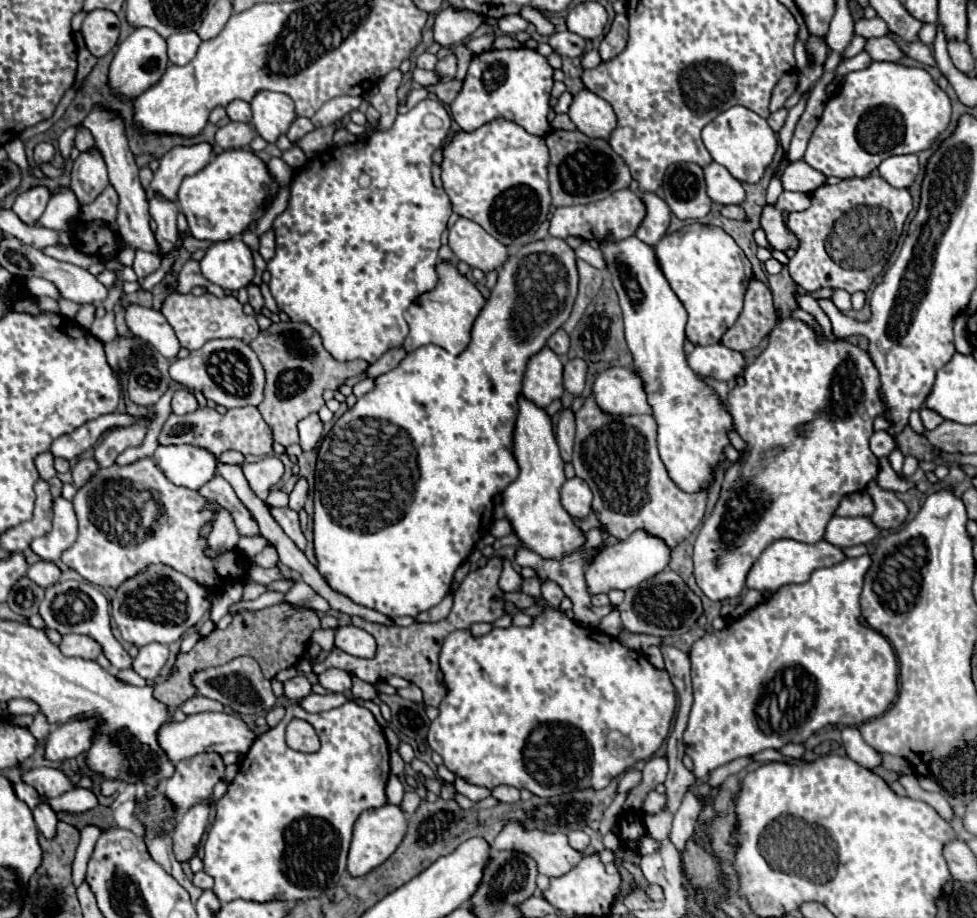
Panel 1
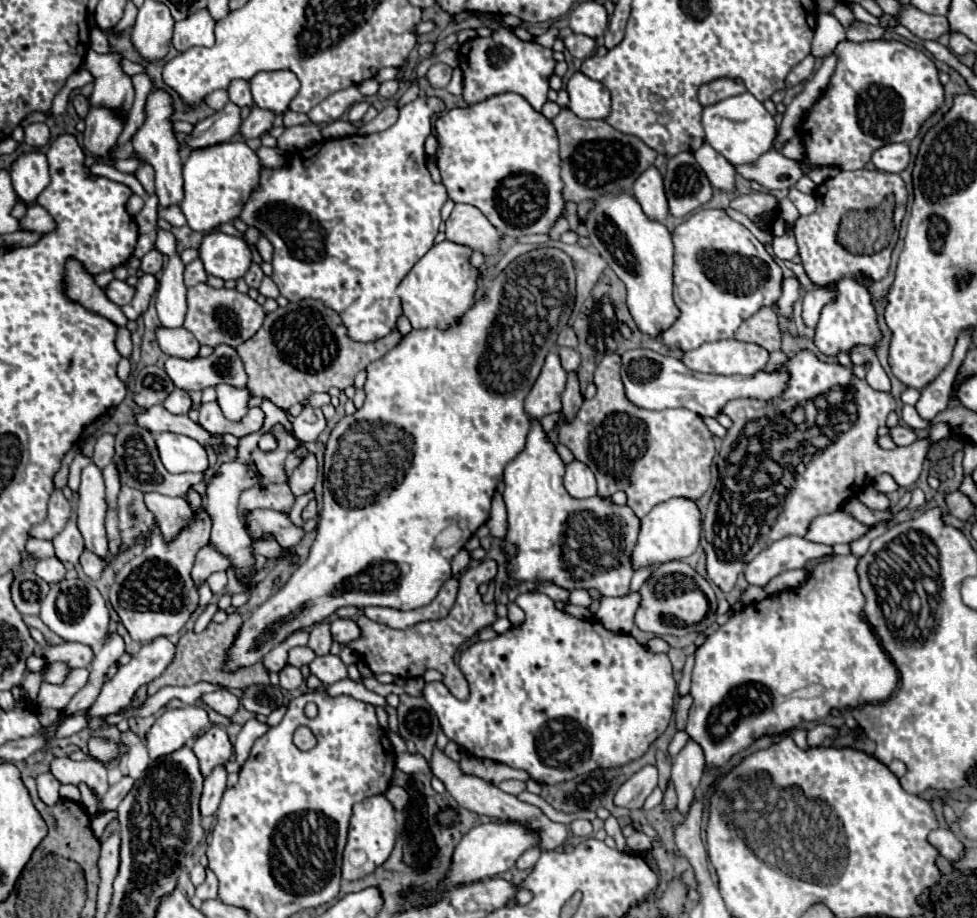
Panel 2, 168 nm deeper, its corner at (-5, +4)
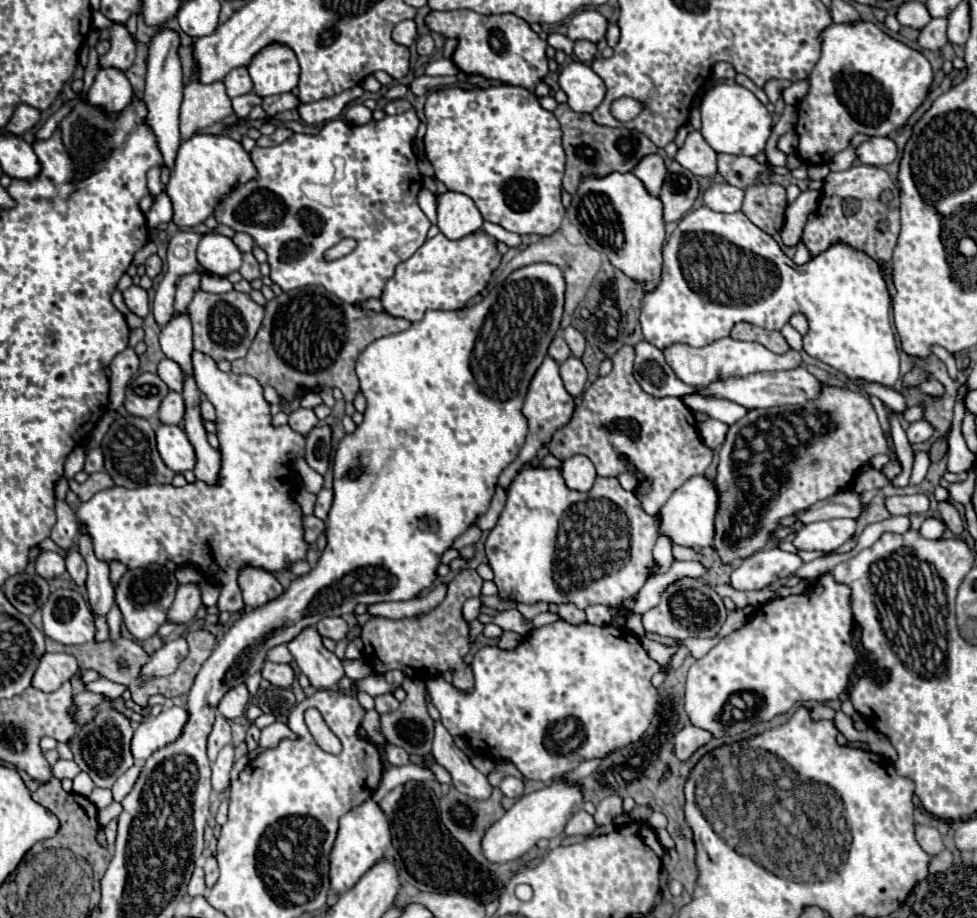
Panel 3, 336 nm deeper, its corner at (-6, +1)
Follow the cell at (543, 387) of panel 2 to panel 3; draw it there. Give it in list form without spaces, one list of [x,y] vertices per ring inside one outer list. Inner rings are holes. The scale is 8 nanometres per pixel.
[[[546,357],[544,363],[542,363],[542,367],[536,371],[536,375],[534,375],[534,379],[532,379],[532,383],[530,383],[530,387],[528,387],[528,395],[526,395],[526,401],[524,401],[524,407],[522,407],[522,413],[524,413],[524,417],[528,419],[528,425],[530,425],[530,433],[528,433],[526,443],[524,443],[520,455],[516,457],[516,461],[510,463],[510,465],[502,471],[502,475],[500,475],[500,479],[498,479],[498,485],[500,485],[502,489],[508,489],[510,481],[514,479],[514,475],[518,473],[518,469],[520,469],[524,463],[532,461],[542,445],[548,445],[550,435],[552,435],[558,427],[562,427],[562,425],[566,425],[566,423],[570,421],[572,411],[574,411],[574,399],[572,399],[572,397],[568,395],[568,391],[564,389],[564,383],[562,383],[562,379],[560,379],[560,365],[558,365],[554,359]]]

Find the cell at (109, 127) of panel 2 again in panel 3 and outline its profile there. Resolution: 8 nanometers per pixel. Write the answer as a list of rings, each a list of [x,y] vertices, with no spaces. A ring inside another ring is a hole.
[[[100,69],[86,99],[104,113],[118,115],[132,103],[132,87],[122,71]]]

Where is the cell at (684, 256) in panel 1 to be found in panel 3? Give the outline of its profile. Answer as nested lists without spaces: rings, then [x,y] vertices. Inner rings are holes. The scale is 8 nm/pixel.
[[[700,207],[690,211],[678,223],[664,247],[662,283],[658,285],[658,291],[644,295],[640,323],[644,339],[658,349],[668,349],[674,343],[706,347],[728,337],[732,327],[740,321],[764,329],[782,329],[794,313],[804,313],[810,321],[810,331],[804,335],[804,351],[810,357],[834,367],[846,377],[860,377],[894,387],[900,377],[900,359],[890,329],[890,293],[878,263],[874,263],[866,253],[838,243],[816,259],[810,259],[806,265],[794,267],[780,245],[754,227],[742,211],[728,215]]]

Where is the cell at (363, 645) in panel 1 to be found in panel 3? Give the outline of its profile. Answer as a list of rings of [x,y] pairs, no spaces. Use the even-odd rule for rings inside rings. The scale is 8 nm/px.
[[[326,617],[326,619],[322,619],[322,623],[318,623],[318,633],[322,637],[342,641],[348,633],[348,623],[342,617]]]

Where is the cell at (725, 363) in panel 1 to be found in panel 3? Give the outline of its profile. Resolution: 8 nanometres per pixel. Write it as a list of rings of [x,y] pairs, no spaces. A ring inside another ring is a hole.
[[[732,337],[720,339],[718,343],[712,343],[710,347],[686,347],[682,343],[676,343],[674,347],[664,351],[666,361],[670,363],[670,367],[674,369],[674,373],[678,375],[678,379],[682,379],[688,385],[694,387],[704,387],[708,383],[712,383],[714,379],[726,379],[730,375],[750,375],[750,373],[758,373],[758,371],[784,371],[784,369],[794,369],[800,365],[800,353],[798,351],[788,351],[784,355],[776,355],[772,351],[768,351],[764,345],[760,343],[748,343],[748,341],[734,341]]]

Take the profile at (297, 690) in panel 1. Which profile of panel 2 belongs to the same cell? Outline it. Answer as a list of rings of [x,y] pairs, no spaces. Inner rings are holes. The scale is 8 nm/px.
[[[287,664],[287,666],[279,672],[279,686],[285,688],[285,690],[295,690],[295,688],[301,686],[301,682],[303,682],[303,676],[301,676],[299,668],[295,668],[295,666],[291,666],[291,664]]]

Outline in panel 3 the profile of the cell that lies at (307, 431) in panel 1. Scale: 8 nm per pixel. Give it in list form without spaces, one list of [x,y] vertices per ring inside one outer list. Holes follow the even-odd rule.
[[[298,409],[288,417],[288,425],[306,437],[318,425],[318,417],[312,409]]]

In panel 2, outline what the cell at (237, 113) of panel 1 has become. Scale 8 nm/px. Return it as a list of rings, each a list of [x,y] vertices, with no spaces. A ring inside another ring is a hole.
[[[233,80],[233,84],[229,84],[227,88],[229,98],[237,104],[237,106],[253,106],[253,98],[251,98],[251,90],[249,90],[249,82],[247,80]]]

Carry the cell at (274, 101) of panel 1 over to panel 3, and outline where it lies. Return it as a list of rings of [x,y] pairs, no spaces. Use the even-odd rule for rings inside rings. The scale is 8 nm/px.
[[[274,43],[274,47],[266,47],[266,51],[260,51],[252,59],[248,73],[254,83],[254,93],[264,99],[290,93],[298,85],[300,67],[288,47]]]

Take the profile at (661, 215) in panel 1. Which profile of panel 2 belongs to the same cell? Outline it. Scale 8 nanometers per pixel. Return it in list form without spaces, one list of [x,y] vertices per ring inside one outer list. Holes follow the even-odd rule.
[[[649,166],[639,178],[637,184],[633,184],[633,196],[643,206],[645,214],[653,220],[665,220],[669,214],[665,190],[663,190],[663,178],[655,166]]]

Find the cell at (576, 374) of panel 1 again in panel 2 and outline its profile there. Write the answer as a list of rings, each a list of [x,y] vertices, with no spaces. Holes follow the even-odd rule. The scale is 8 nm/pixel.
[[[559,346],[559,348],[557,348],[557,354],[559,354],[559,358],[561,358],[561,366],[563,366],[567,372],[579,368],[581,356],[579,356],[577,350],[573,350],[573,348],[565,348],[565,346]]]

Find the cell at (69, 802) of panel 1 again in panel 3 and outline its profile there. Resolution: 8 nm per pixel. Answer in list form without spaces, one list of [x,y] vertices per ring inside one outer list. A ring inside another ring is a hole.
[[[80,773],[80,775],[74,779],[74,793],[86,797],[92,789],[94,789],[94,781],[92,781],[86,773]]]

